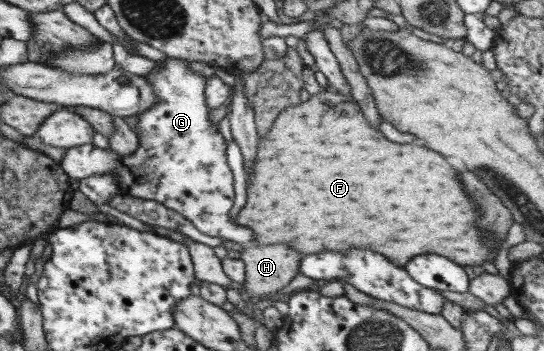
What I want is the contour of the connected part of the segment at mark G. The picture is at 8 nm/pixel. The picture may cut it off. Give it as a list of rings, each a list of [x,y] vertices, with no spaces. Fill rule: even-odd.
[[[169,57],[160,62],[155,72],[145,75],[155,93],[156,101],[143,114],[137,115],[137,137],[140,142],[138,149],[130,155],[118,155],[111,148],[102,149],[93,144],[67,148],[64,158],[60,161],[61,168],[66,175],[77,180],[91,175],[111,173],[116,176],[120,191],[126,195],[157,201],[183,215],[198,231],[210,237],[229,239],[244,246],[252,245],[253,231],[244,225],[230,222],[228,213],[234,203],[234,179],[226,161],[226,141],[218,131],[219,124],[210,120],[211,109],[206,103],[205,94],[207,77],[188,68],[186,60]]]

